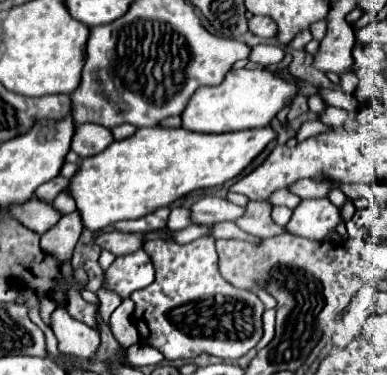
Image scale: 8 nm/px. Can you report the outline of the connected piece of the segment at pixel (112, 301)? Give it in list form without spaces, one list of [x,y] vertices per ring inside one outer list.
[[[100,288],[98,290],[98,300],[100,300],[100,306],[98,306],[98,312],[100,312],[100,318],[108,324],[110,320],[110,314],[116,310],[116,306],[122,302],[114,292],[106,290],[106,288]]]

